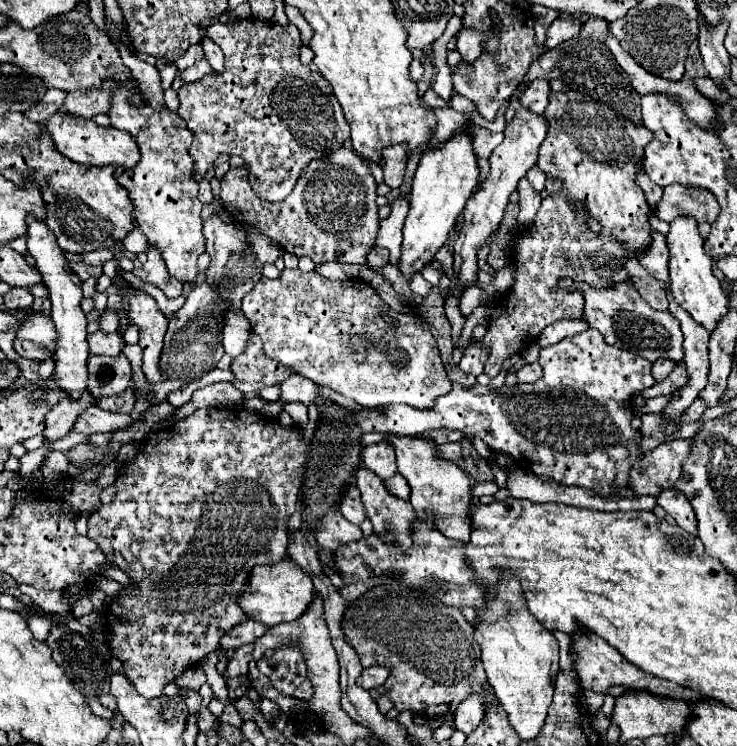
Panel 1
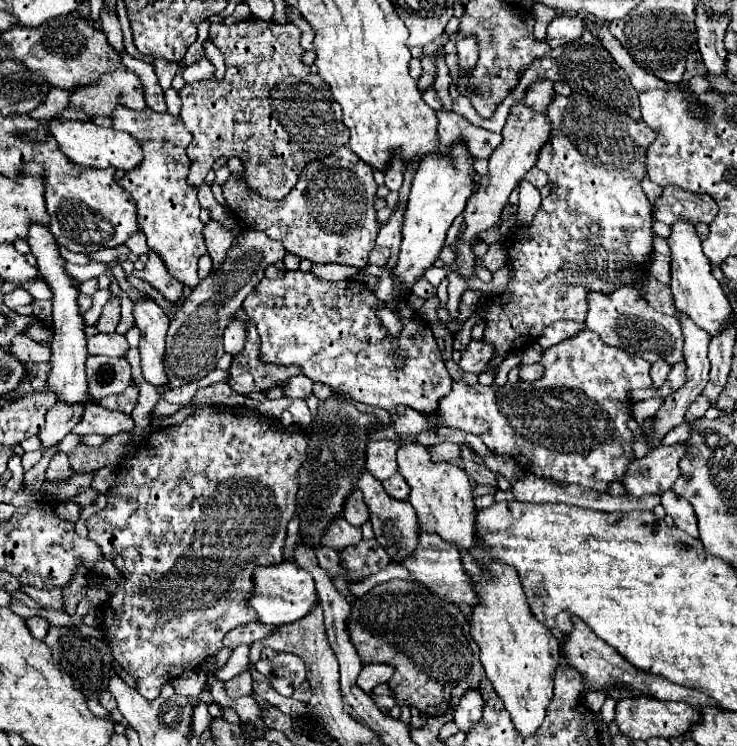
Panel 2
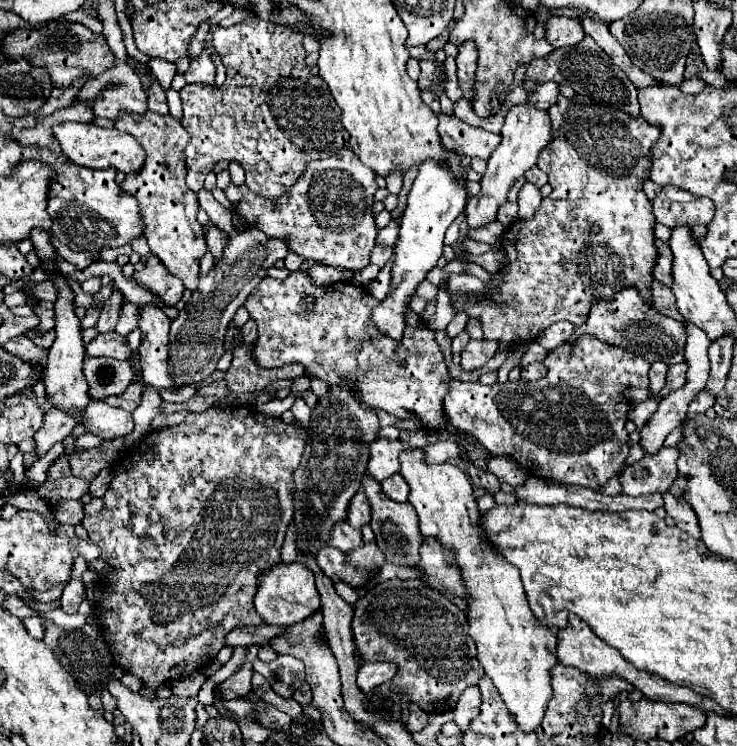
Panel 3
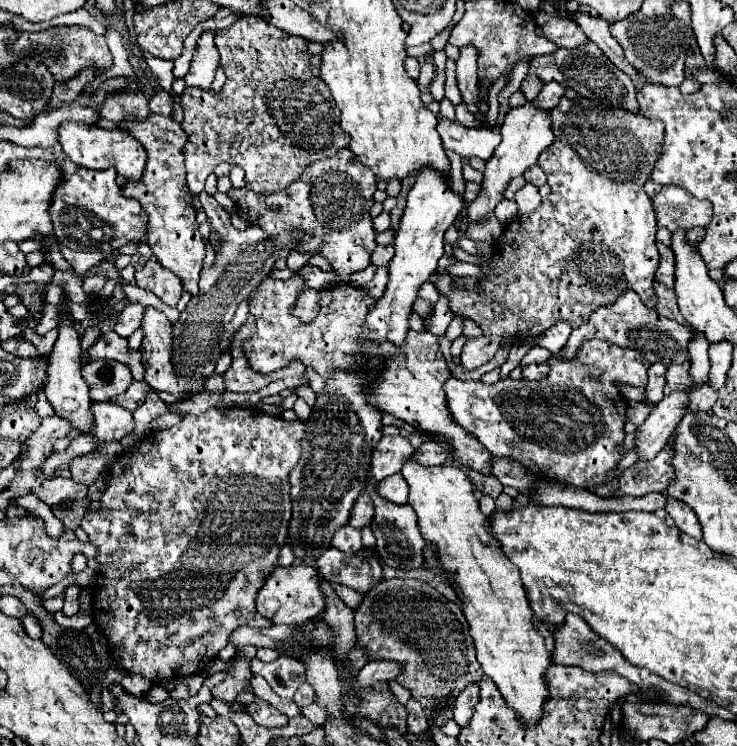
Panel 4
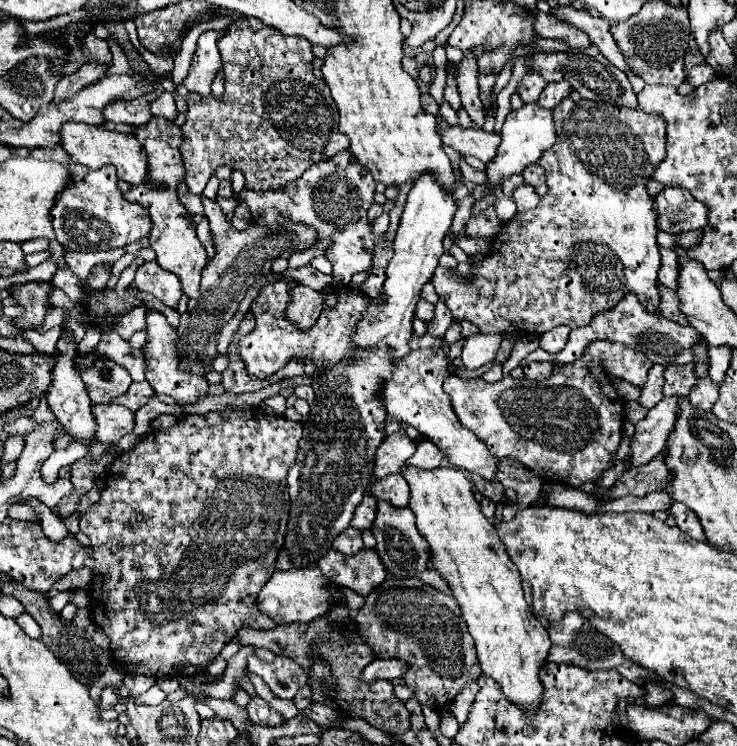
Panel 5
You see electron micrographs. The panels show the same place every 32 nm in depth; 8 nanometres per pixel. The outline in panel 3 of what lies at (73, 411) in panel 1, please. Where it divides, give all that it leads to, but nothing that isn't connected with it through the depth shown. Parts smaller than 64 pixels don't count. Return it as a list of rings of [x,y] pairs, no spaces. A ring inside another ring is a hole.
[[[52,408],[44,416],[44,426],[34,434],[36,440],[36,454],[44,456],[56,442],[62,442],[72,428],[78,424],[78,418],[70,412],[62,412],[62,408]]]

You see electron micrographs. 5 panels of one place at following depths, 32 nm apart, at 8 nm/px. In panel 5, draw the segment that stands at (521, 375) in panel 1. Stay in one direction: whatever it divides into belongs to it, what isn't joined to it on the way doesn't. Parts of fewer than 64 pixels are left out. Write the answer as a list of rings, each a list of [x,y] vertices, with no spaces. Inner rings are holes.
[[[532,362],[528,366],[524,366],[524,376],[528,380],[540,380],[540,378],[548,378],[552,374],[554,364],[552,362]]]

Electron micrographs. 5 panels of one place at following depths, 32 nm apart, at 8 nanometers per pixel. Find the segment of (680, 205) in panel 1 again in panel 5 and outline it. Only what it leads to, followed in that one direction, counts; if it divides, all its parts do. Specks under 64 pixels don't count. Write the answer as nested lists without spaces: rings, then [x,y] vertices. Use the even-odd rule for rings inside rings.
[[[666,186],[654,200],[658,228],[670,234],[680,234],[708,224],[708,206],[690,196],[688,190]]]

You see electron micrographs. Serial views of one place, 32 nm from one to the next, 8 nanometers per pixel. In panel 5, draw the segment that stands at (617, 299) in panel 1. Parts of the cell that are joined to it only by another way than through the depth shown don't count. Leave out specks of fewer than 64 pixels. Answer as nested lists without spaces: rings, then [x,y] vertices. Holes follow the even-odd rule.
[[[626,294],[620,300],[620,304],[616,304],[616,308],[598,312],[598,314],[594,314],[594,320],[590,320],[590,324],[572,330],[570,332],[570,340],[568,340],[568,344],[564,346],[562,352],[550,354],[538,348],[526,356],[519,366],[523,368],[533,361],[572,363],[572,360],[576,360],[582,354],[584,346],[588,342],[596,340],[596,338],[606,338],[606,340],[612,340],[612,342],[636,348],[636,350],[644,352],[654,364],[664,364],[664,366],[692,362],[692,344],[696,340],[702,340],[702,336],[696,330],[692,330],[690,326],[680,326],[678,322],[672,322],[672,320],[660,316],[660,314],[650,314],[650,312],[646,312],[646,308],[640,304],[640,300],[634,294]]]

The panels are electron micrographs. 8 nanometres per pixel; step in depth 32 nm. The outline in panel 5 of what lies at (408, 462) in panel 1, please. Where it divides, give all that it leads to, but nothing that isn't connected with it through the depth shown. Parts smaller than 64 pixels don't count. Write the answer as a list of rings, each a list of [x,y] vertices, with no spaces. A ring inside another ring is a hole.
[[[410,466],[404,468],[402,476],[410,486],[410,508],[416,514],[416,526],[430,544],[434,568],[448,582],[456,602],[460,604],[462,616],[468,624],[468,632],[476,640],[478,662],[484,674],[492,676],[500,684],[500,690],[516,708],[520,708],[526,716],[534,716],[540,708],[540,700],[544,694],[540,672],[546,664],[552,642],[546,626],[534,616],[534,612],[526,604],[520,572],[504,552],[504,544],[500,544],[494,524],[482,514],[480,504],[472,492],[472,482],[466,478],[462,470],[456,470],[454,466],[432,468],[432,470]]]

